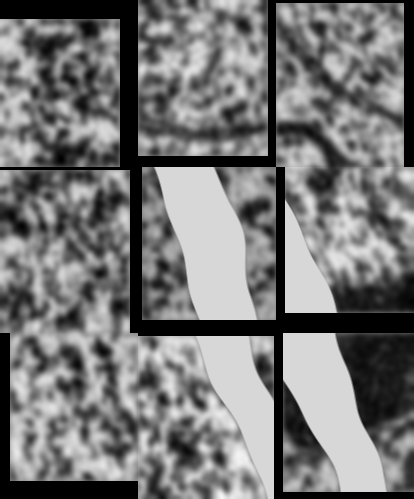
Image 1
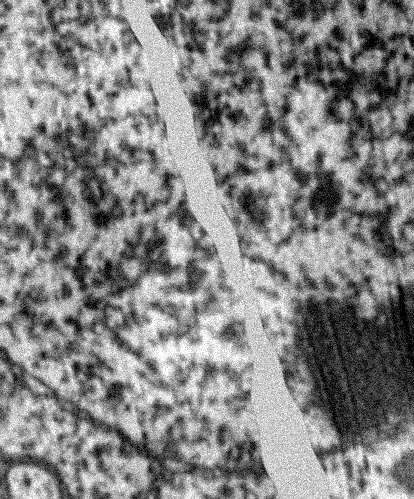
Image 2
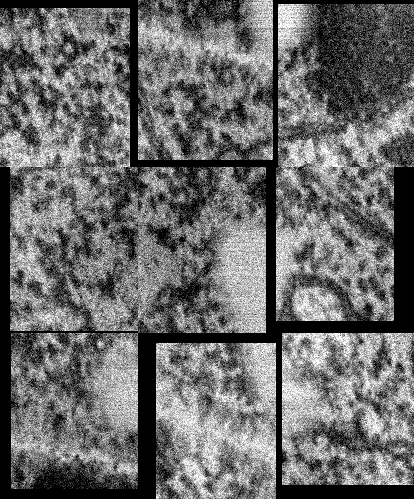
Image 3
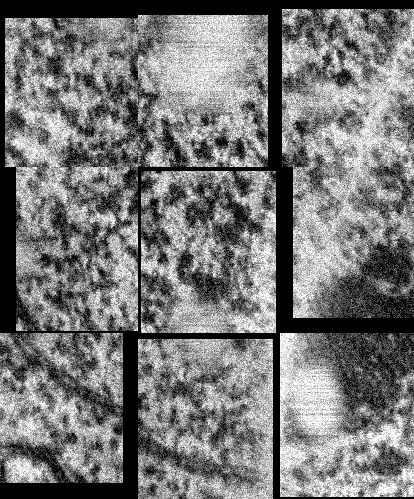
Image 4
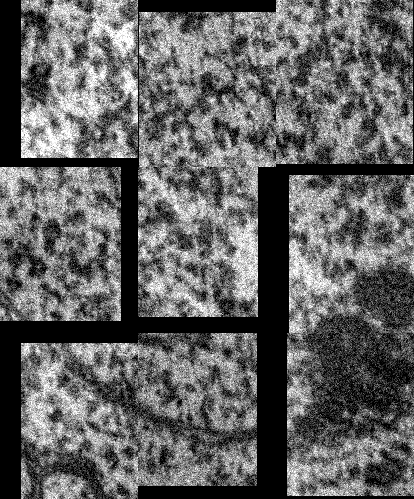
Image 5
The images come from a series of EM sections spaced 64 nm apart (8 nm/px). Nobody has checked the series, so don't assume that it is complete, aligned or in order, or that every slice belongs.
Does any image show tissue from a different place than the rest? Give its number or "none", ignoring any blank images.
none

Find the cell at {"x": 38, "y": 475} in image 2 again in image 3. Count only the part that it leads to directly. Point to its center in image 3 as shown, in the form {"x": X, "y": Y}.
{"x": 320, "y": 311}

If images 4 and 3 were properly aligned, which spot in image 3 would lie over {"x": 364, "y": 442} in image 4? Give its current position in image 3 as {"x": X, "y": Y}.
{"x": 371, "y": 129}

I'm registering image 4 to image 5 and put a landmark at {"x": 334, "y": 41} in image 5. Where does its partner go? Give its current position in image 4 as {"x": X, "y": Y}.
{"x": 339, "y": 63}

